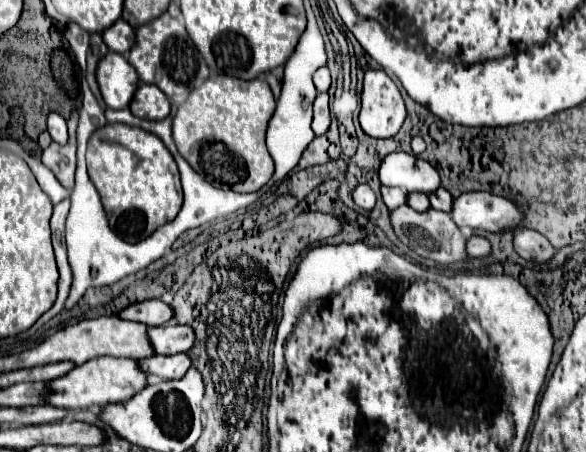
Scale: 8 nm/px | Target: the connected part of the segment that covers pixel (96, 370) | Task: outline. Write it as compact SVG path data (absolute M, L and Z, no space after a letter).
M101 356L93 358L81 366L75 366L69 374L63 378L55 378L47 382L47 392L45 392L45 404L63 408L63 410L88 410L99 414L103 407L111 402L123 402L137 394L141 388L145 388L147 376L139 370L137 360L131 358L111 358L111 356Z

